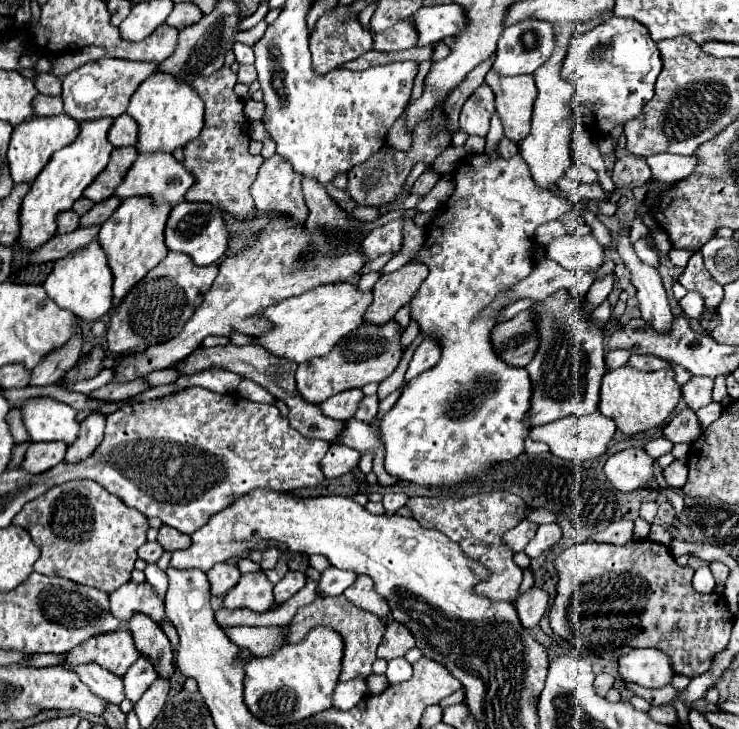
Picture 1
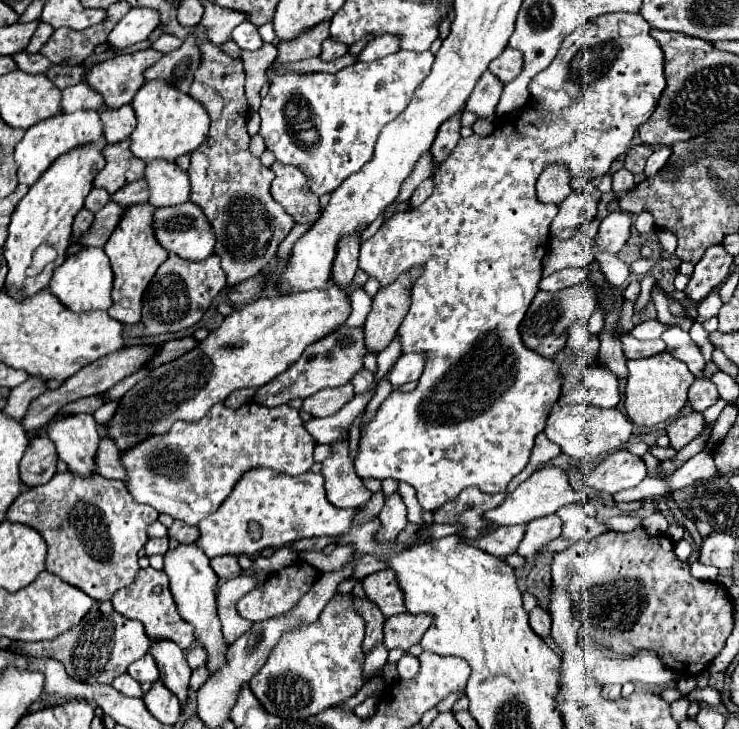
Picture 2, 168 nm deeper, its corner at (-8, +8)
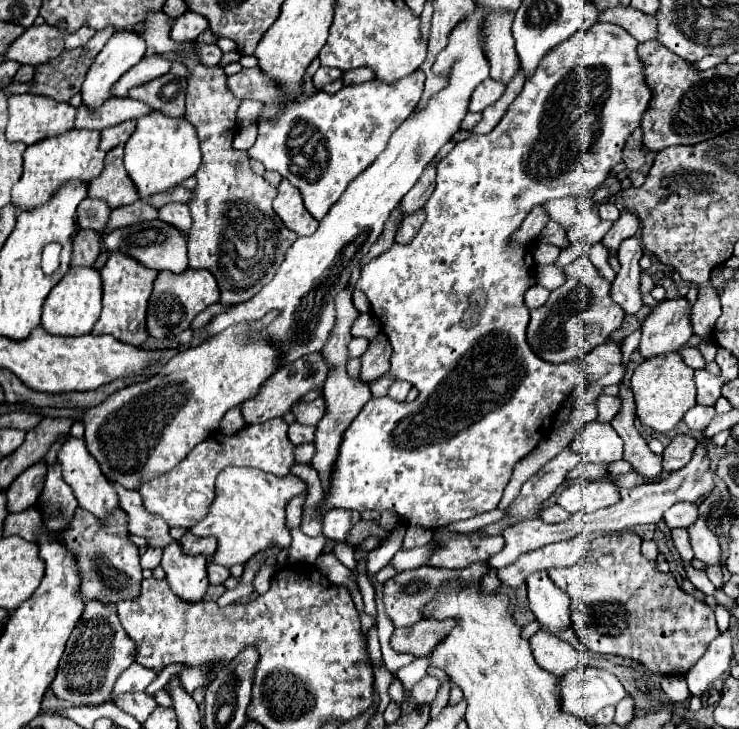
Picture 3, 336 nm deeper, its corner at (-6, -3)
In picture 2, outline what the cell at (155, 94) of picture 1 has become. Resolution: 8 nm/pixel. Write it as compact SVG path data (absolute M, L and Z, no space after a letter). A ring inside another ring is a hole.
M152 80L146 82L134 96L132 100L132 108L136 112L136 128L130 134L130 150L132 154L136 154L140 160L144 160L146 164L150 164L152 160L168 160L168 162L176 162L178 156L182 154L192 154L200 144L204 144L206 136L208 136L208 128L210 128L210 118L206 114L206 110L188 94L182 94L178 88L168 86L162 80Z

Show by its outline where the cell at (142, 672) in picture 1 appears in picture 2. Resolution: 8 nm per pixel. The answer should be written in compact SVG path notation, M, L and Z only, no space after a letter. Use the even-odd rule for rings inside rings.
M144 654L142 658L138 658L134 664L128 666L126 670L134 680L138 682L156 682L158 680L158 668L156 668L156 662L152 660L152 654Z

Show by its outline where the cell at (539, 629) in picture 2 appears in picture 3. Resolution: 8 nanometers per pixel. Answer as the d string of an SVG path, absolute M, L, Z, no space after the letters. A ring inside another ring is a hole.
M544 629L530 637L530 647L538 665L554 675L564 675L566 671L578 667L578 653L568 643Z

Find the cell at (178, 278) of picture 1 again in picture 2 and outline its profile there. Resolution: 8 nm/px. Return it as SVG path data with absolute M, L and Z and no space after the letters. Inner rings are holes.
M170 254L168 260L158 268L150 286L144 292L144 334L162 336L182 332L200 322L214 296L226 286L226 274L220 268L220 256L212 254L200 262L182 260L176 254Z

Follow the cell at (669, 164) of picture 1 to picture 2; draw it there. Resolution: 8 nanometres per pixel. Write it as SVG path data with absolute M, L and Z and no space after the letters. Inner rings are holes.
M662 146L662 148L658 148L658 150L654 150L652 152L652 156L646 160L646 168L644 168L644 174L650 178L650 176L654 176L664 164L666 164L666 160L670 158L670 148L668 146Z

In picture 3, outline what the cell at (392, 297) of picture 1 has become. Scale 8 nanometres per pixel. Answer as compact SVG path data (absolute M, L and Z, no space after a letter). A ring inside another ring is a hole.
M378 333L370 341L366 353L360 357L362 381L368 383L368 381L376 381L378 377L386 375L388 367L390 367L390 355L392 355L392 345L386 339L386 333Z

